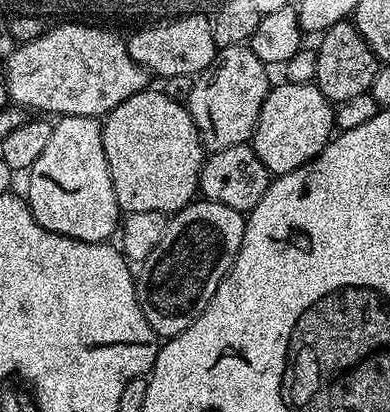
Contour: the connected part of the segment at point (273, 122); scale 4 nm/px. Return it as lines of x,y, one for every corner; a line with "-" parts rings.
275,83
264,98
260,118
254,127
252,147
275,177
288,174
309,160
315,160
335,135
334,108
317,83

